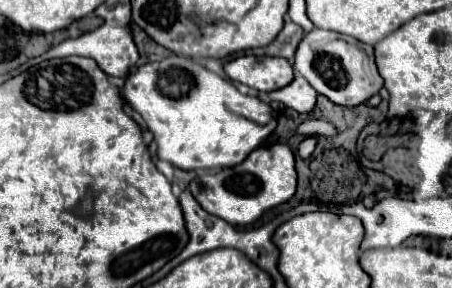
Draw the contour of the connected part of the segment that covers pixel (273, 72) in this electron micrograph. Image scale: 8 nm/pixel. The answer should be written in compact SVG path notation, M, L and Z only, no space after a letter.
M237 57L225 65L225 73L257 91L275 91L293 81L293 65L281 57Z

